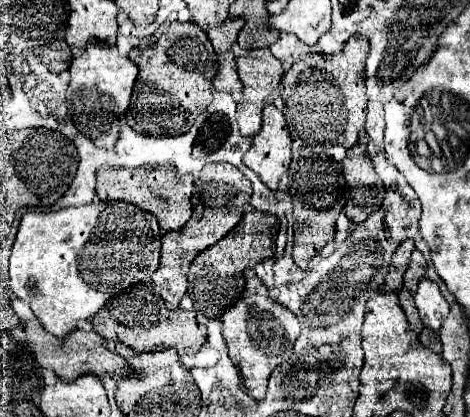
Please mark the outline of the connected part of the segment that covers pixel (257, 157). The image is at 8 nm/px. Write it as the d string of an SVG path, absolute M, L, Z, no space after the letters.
M269 91L261 131L253 137L251 149L245 155L247 167L259 173L259 179L263 179L265 185L269 185L269 171L285 173L291 163L291 133L285 115L273 105L276 98L277 93Z

